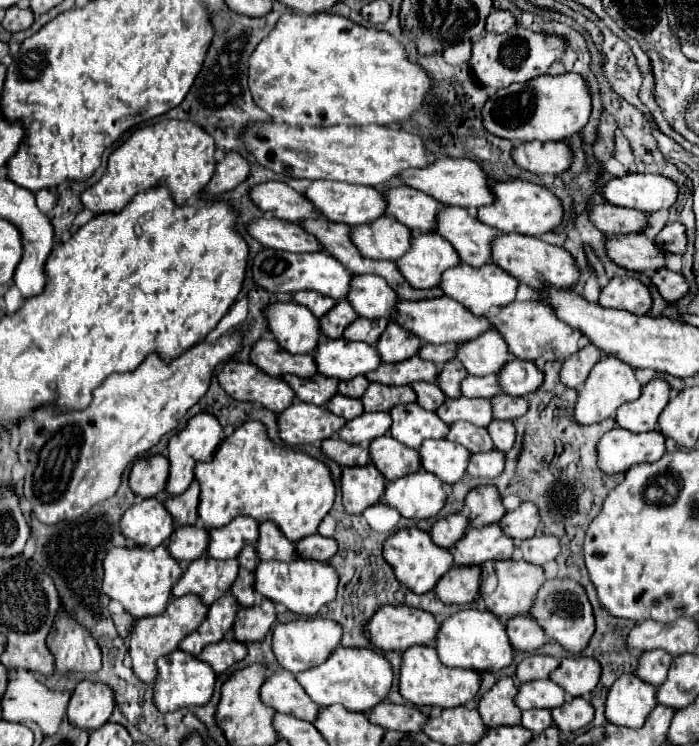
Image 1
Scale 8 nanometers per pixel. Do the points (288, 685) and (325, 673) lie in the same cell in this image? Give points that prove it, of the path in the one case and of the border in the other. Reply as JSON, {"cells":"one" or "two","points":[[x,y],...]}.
{"cells":"two","points":[[296,675],[296,680],[302,685],[308,696],[316,704],[319,704],[319,707]]}

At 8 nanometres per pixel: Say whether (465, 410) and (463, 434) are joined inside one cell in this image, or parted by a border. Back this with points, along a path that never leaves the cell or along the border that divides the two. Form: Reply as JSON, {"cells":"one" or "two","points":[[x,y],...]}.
{"cells":"two","points":[[450,425],[458,423],[459,421],[466,421],[467,423],[472,423],[476,426],[487,427]]}

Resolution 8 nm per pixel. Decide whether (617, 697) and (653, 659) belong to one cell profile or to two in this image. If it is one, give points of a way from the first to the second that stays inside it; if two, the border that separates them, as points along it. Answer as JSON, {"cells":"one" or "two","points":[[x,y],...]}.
{"cells":"two","points":[[635,673],[636,676],[644,680],[644,682],[648,682],[648,684],[652,684],[652,686],[657,687]]}

